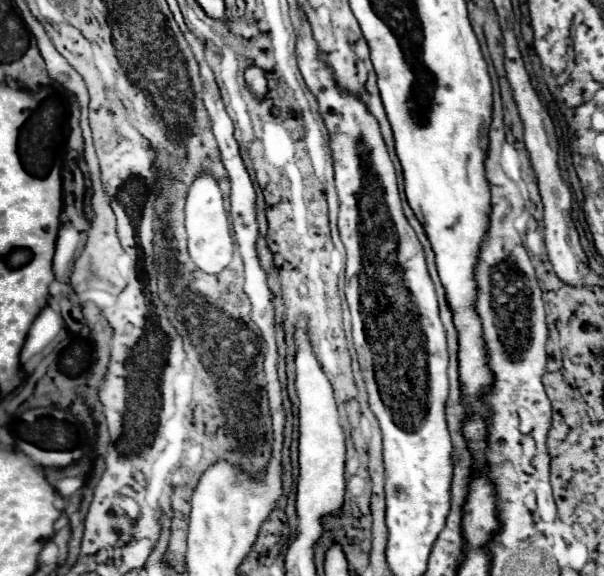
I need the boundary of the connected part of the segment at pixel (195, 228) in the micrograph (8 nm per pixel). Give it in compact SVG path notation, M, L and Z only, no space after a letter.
M200 173L190 185L186 199L186 231L188 231L188 251L198 269L206 273L220 273L230 261L230 223L224 209L222 191L212 175Z

